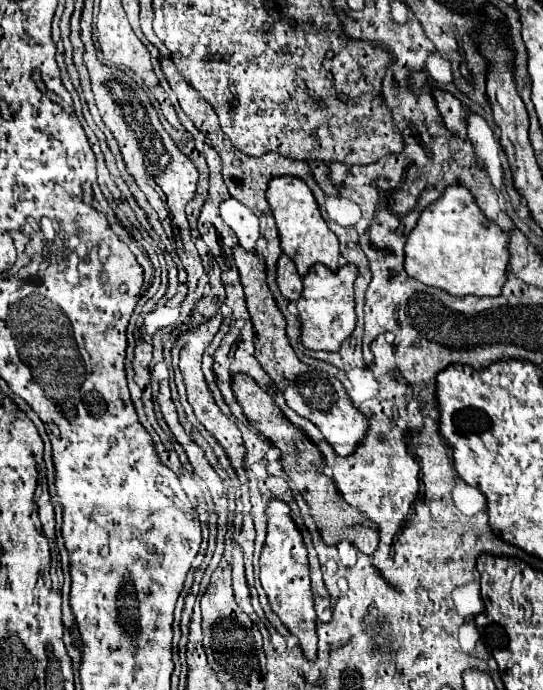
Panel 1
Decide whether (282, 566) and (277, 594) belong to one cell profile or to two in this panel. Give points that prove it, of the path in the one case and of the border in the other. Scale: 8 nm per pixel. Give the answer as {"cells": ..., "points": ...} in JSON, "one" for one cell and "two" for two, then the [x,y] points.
{"cells":"one","points":[[270,577]]}

